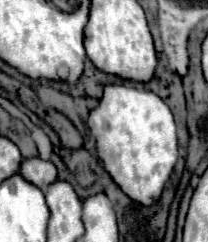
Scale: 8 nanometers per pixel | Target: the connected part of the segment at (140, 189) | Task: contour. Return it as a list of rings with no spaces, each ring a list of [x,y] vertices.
[[[108,85],[100,105],[90,111],[88,127],[96,139],[98,157],[114,183],[140,205],[156,203],[178,161],[176,123],[170,107],[152,91]]]

